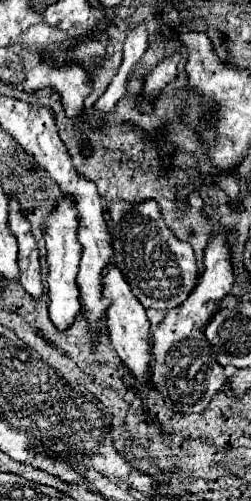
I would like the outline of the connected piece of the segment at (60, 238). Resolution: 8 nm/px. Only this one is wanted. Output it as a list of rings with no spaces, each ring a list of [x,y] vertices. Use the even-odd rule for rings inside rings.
[[[64,197],[64,201],[58,205],[54,213],[50,213],[44,221],[44,241],[46,241],[46,259],[50,265],[50,275],[48,275],[48,297],[50,297],[50,319],[54,325],[64,331],[70,327],[74,317],[80,313],[80,301],[78,301],[78,285],[76,285],[76,273],[78,273],[78,263],[82,255],[80,241],[76,237],[78,229],[78,211],[72,203],[70,197]]]

